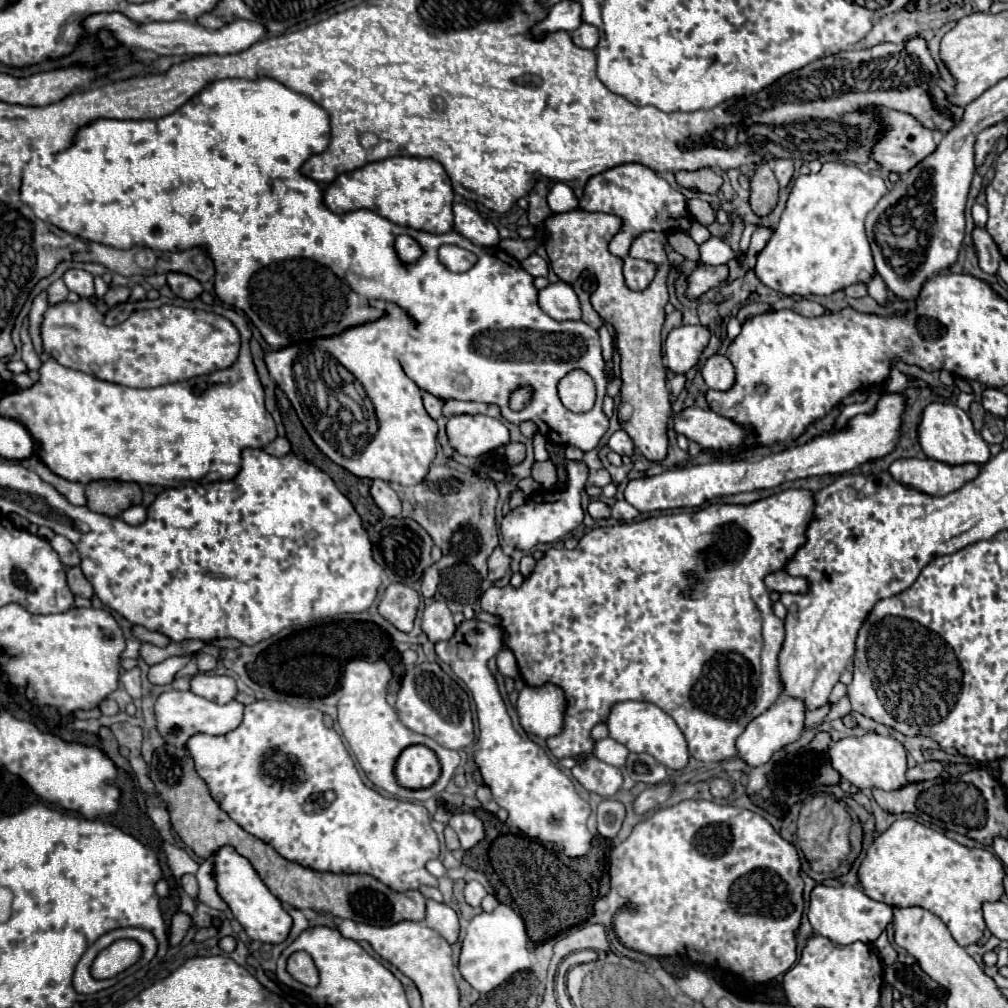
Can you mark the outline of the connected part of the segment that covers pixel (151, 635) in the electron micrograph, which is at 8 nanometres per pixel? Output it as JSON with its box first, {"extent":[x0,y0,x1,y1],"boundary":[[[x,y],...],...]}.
{"extent":[131,625,171,647],"boundary":[[[133,625],[131,627],[131,633],[133,637],[137,637],[139,641],[145,641],[145,643],[151,643],[151,645],[157,645],[157,647],[167,647],[171,643],[169,637],[161,635],[161,633],[155,633],[155,631],[149,631],[149,629],[143,629],[139,625]]]}

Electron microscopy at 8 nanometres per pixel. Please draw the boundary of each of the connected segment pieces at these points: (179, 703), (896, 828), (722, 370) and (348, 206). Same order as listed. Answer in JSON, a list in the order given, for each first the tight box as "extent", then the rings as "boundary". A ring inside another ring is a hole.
[{"extent":[155,691,243,747],"boundary":[[[165,691],[155,701],[155,719],[157,719],[157,731],[163,737],[163,741],[173,747],[183,747],[187,743],[187,739],[193,737],[195,733],[225,735],[225,733],[233,731],[239,725],[239,721],[243,719],[243,705],[237,701],[219,705],[219,703],[203,699],[191,691]]]},{"extent":[859,819,1003,947],"boundary":[[[899,819],[895,821],[885,833],[881,833],[869,847],[861,867],[859,867],[859,883],[865,895],[869,895],[875,901],[887,903],[891,907],[923,907],[937,915],[947,929],[951,931],[953,939],[967,947],[971,943],[977,943],[981,939],[981,933],[985,929],[983,911],[979,905],[983,901],[999,901],[1003,891],[1003,865],[1001,861],[987,849],[969,849],[959,845],[957,841],[913,821],[913,819]]]},{"extent":[703,355,735,391],"boundary":[[[713,355],[703,367],[703,379],[709,389],[715,391],[729,391],[735,385],[735,371],[727,357]]]},{"extent":[325,157,453,235],"boundary":[[[391,157],[377,163],[369,163],[351,173],[343,173],[327,187],[325,205],[333,213],[369,209],[389,219],[391,223],[435,235],[453,229],[453,211],[451,211],[453,189],[443,165],[439,165],[433,159]]]}]

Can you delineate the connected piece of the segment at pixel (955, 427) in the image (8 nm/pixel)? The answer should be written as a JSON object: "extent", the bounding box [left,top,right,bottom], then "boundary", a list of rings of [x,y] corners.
{"extent":[919,403,991,465],"boundary":[[[931,403],[923,411],[923,419],[919,425],[919,441],[929,459],[941,461],[945,465],[963,465],[963,463],[985,465],[991,457],[989,445],[975,433],[969,415],[951,403]]]}

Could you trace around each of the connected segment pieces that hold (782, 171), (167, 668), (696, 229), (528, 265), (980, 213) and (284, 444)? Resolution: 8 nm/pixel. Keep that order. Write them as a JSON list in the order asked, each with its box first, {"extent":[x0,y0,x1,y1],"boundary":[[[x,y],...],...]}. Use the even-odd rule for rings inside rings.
[{"extent":[771,159,793,187],"boundary":[[[771,159],[771,169],[781,187],[785,187],[793,177],[793,159]]]},{"extent":[149,657,187,685],"boundary":[[[173,657],[173,659],[167,659],[159,665],[153,665],[149,669],[149,681],[153,685],[167,685],[173,681],[175,673],[187,663],[187,657]]]},{"extent":[687,219,709,245],"boundary":[[[695,219],[691,221],[691,227],[689,227],[687,233],[689,233],[689,237],[691,237],[697,245],[701,245],[703,241],[709,239],[709,229],[707,229],[705,225],[701,225],[699,221],[695,221]]]},{"extent":[521,255,549,277],"boundary":[[[529,255],[527,259],[523,259],[521,261],[521,267],[529,273],[529,275],[533,275],[533,277],[547,277],[547,269],[549,269],[549,265],[547,265],[547,261],[545,259],[541,259],[539,255]]]},{"extent":[971,203,987,227],"boundary":[[[975,203],[971,207],[971,215],[973,215],[973,221],[975,221],[977,227],[985,227],[985,223],[987,223],[987,207],[985,205]]]},{"extent":[265,437,291,457],"boundary":[[[277,437],[275,441],[271,441],[271,443],[265,447],[265,453],[273,455],[273,457],[283,457],[283,455],[287,455],[289,451],[291,451],[291,445],[289,445],[289,441],[287,441],[285,437]]]}]

